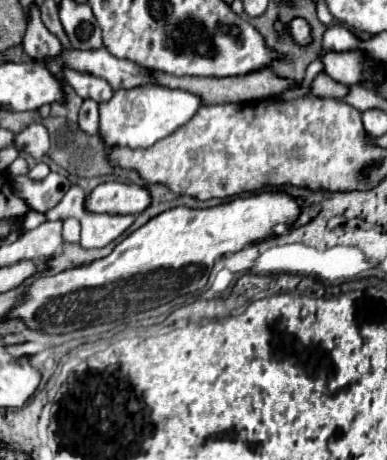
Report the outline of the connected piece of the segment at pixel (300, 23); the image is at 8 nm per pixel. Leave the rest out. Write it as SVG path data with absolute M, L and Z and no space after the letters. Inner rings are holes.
M294 18L290 22L290 34L294 38L294 42L298 44L308 44L312 38L310 38L310 26L304 18Z

